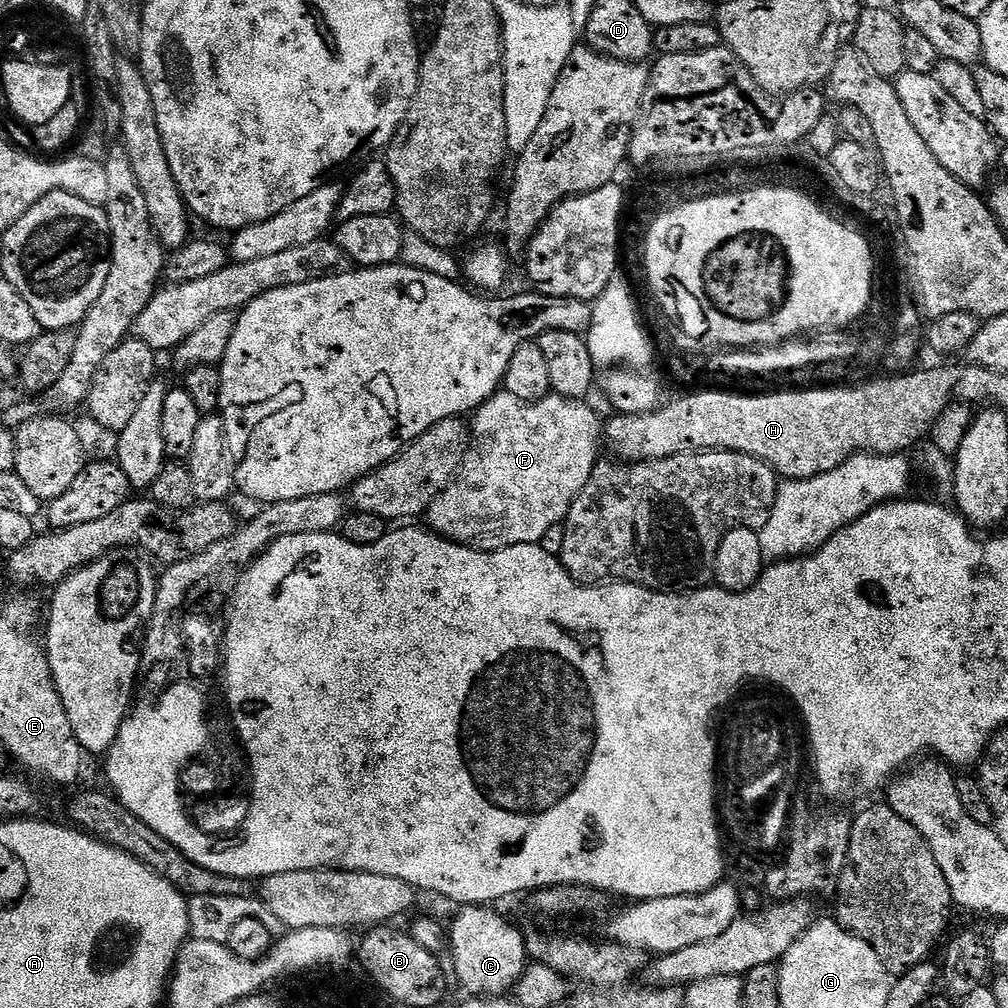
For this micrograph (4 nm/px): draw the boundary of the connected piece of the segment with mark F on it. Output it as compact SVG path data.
M503 390L496 393L496 395L491 396L486 403L483 404L482 407L477 408L474 415L471 417L470 420L470 436L471 436L471 443L468 446L468 455L464 457L464 463L460 465L460 471L457 472L456 476L452 480L451 484L448 485L447 488L444 489L444 492L435 502L432 503L431 506L428 507L426 513L426 520L429 520L431 531L441 535L444 537L445 540L451 540L454 544L467 544L469 548L479 548L481 552L497 552L498 550L502 550L503 548L509 548L510 546L522 546L523 544L537 544L541 543L541 540L544 535L547 534L548 531L551 530L552 527L563 525L565 516L568 515L568 508L570 505L575 502L580 496L580 491L584 489L586 485L590 482L590 478L592 477L592 471L594 470L594 466L598 463L598 455L596 456L596 451L599 450L600 444L602 448L602 420L600 424L600 420L596 417L596 412L592 408L587 408L584 405L584 402L581 402L579 399L576 398L569 398L567 396L562 396L559 394L549 394L544 397L543 400L537 400L535 402L525 402L519 400L518 398L514 398L510 393L505 392Z

